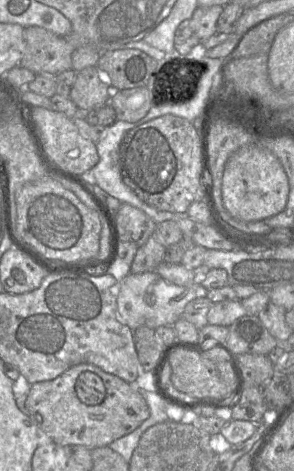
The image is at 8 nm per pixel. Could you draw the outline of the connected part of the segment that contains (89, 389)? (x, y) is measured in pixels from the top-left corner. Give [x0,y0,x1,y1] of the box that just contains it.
[25,364,150,449]

